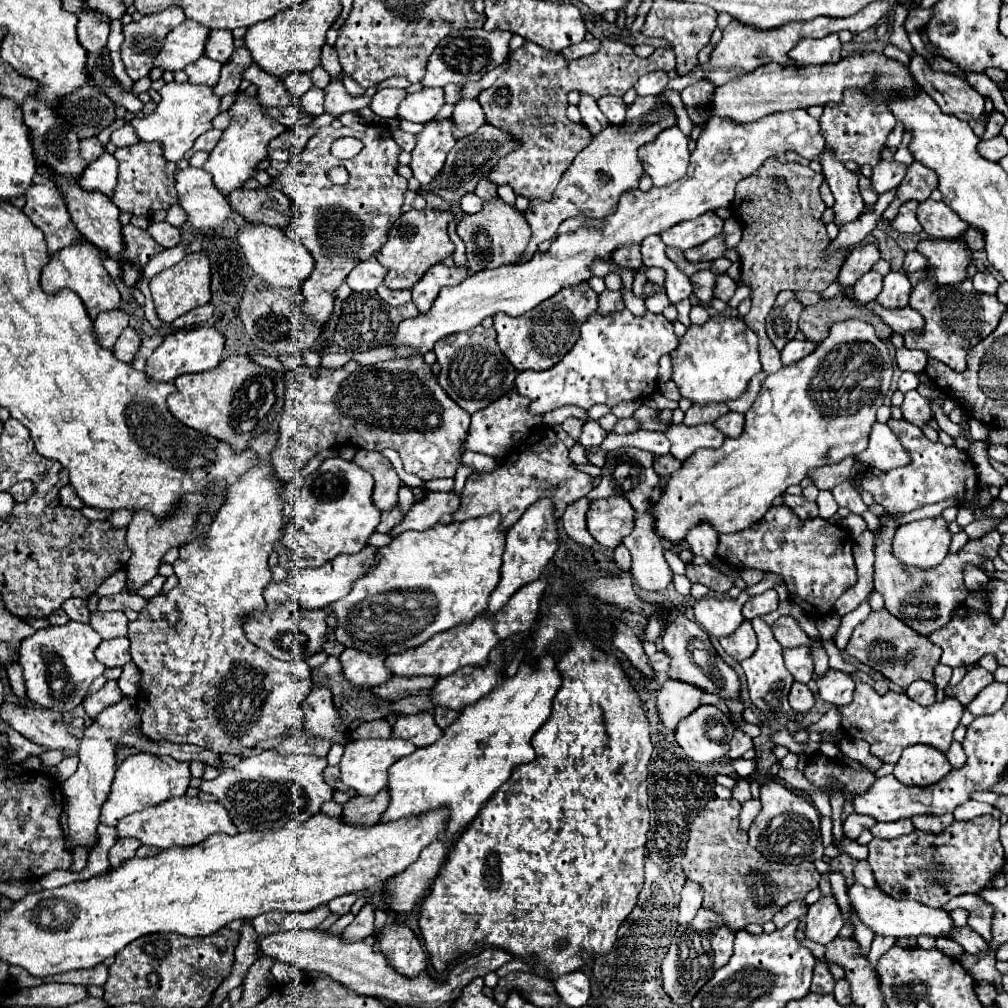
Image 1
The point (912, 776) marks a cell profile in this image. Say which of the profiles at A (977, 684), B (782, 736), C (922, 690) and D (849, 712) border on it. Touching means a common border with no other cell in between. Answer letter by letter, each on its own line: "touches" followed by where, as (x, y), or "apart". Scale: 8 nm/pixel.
A: apart
B: apart
C: apart
D: touches (923, 744)

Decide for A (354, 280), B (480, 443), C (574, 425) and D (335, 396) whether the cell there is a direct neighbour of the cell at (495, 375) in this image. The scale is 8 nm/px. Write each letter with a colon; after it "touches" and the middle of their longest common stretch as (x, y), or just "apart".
A: apart
B: touches (493, 401)
C: apart
D: touches (451, 397)

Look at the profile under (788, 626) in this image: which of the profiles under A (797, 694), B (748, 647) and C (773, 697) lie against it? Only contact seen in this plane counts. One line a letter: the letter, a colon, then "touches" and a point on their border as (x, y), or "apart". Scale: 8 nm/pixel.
A: apart
B: apart
C: touches (775, 638)

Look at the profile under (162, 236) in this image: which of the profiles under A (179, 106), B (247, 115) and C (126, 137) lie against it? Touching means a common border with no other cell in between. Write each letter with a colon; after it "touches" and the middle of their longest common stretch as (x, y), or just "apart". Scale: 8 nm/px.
A: apart
B: apart
C: apart

